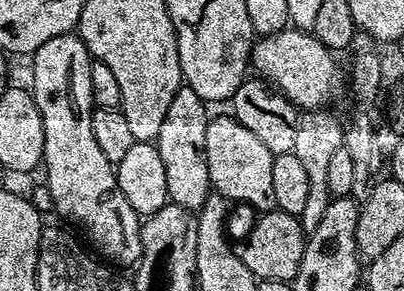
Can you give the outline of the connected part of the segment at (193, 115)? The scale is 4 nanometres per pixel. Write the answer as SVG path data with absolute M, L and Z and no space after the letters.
M182 86L176 93L176 97L172 97L172 105L164 117L164 125L160 125L160 133L156 140L160 161L164 161L164 178L168 181L169 202L195 213L202 210L204 201L208 201L208 197L212 194L210 178L208 177L208 161L204 153L204 133L208 122L206 111L208 111L208 104L200 97L196 97L196 93L192 93L190 87Z

